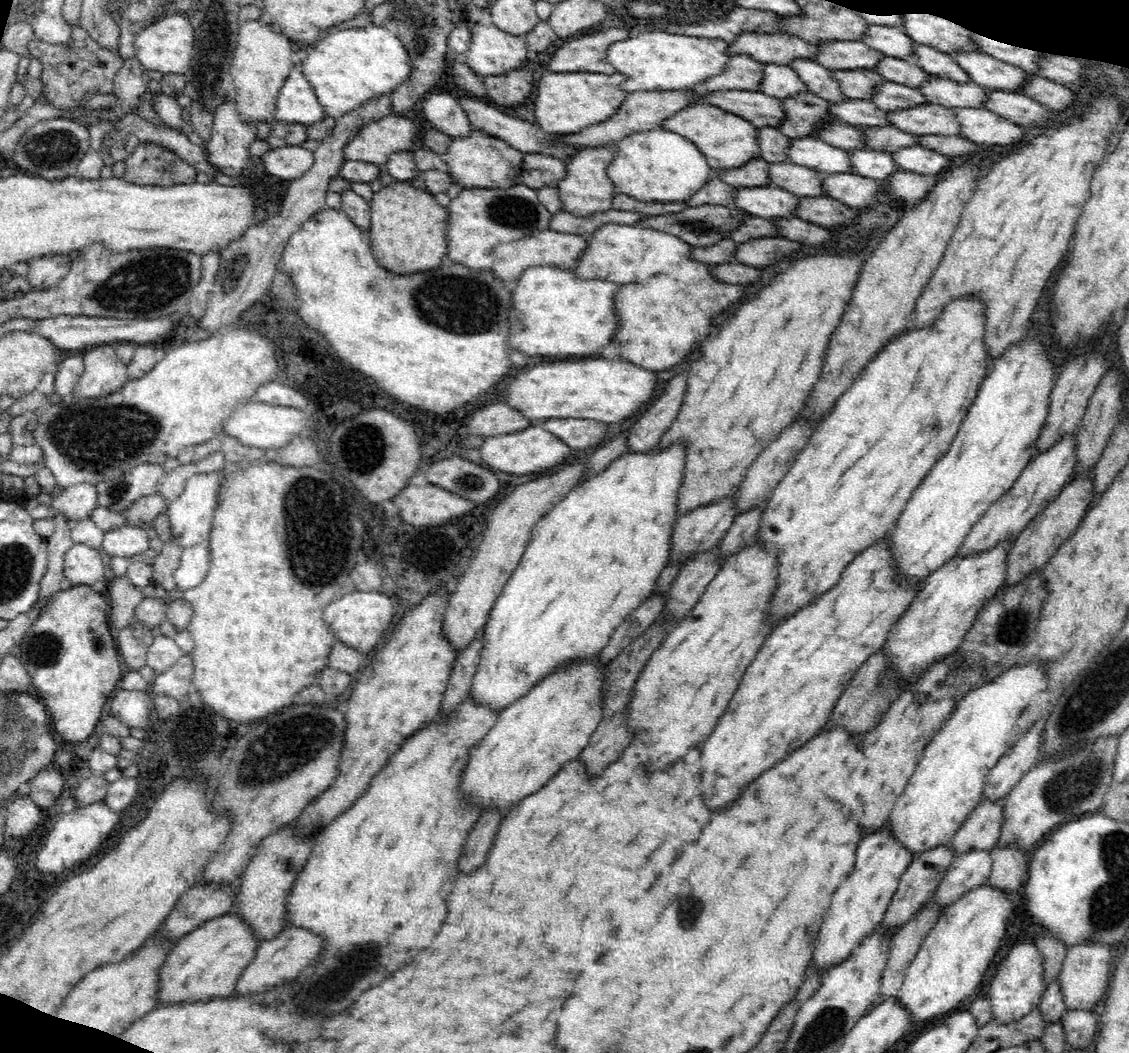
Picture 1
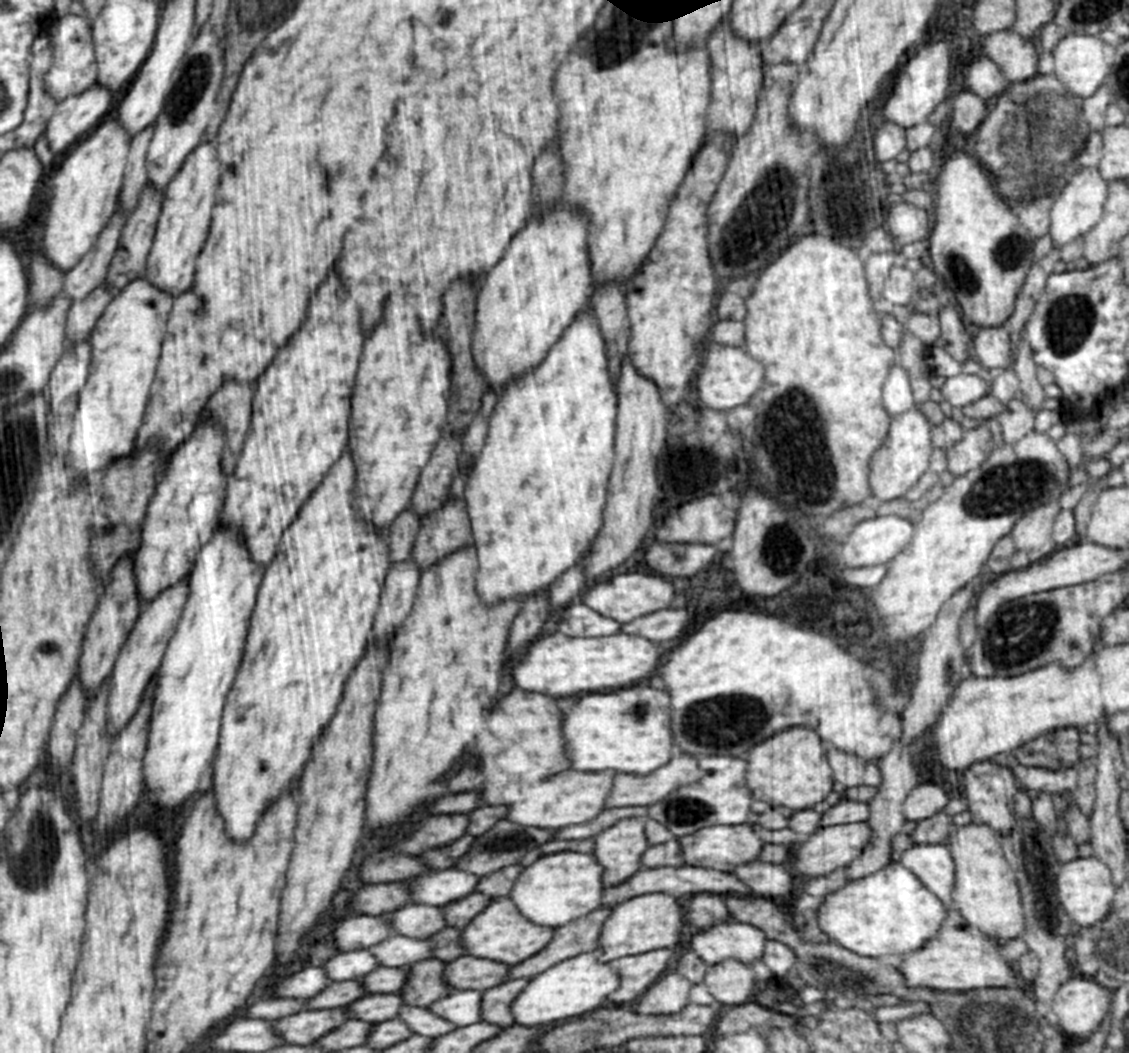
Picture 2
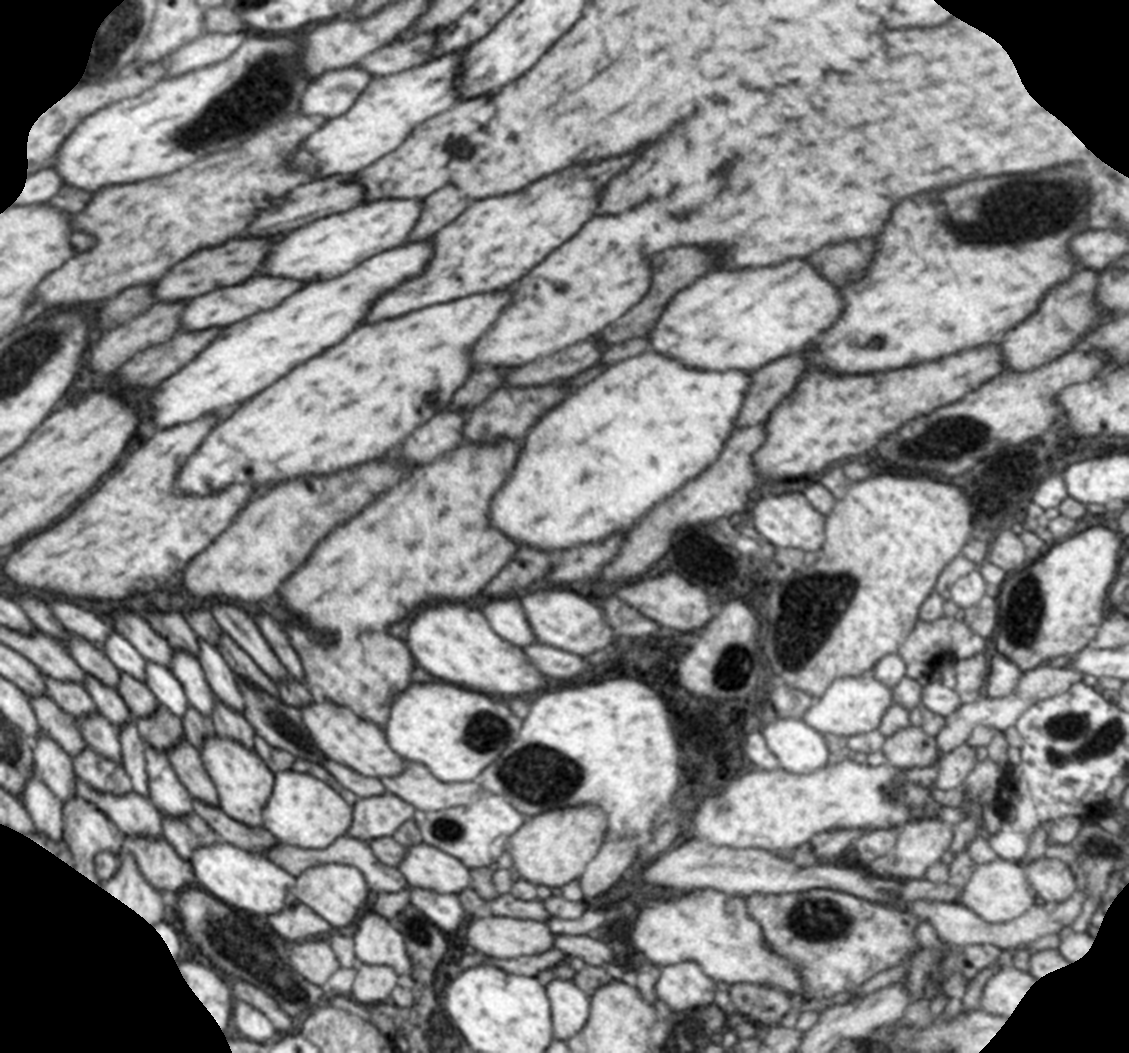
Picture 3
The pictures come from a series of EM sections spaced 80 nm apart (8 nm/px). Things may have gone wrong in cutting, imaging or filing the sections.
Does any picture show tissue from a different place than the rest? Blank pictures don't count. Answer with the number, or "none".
none

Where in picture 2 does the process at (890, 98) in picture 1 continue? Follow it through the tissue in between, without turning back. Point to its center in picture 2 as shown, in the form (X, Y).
(353, 1034)

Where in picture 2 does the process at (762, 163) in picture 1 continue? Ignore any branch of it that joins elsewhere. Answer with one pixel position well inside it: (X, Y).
(461, 914)

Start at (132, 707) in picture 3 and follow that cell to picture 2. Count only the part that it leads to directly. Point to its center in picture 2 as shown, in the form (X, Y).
(389, 981)

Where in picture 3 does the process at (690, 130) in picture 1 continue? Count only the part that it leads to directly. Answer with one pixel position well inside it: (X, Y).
(244, 784)

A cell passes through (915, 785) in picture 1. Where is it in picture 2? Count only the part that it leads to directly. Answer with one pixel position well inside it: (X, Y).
(127, 344)

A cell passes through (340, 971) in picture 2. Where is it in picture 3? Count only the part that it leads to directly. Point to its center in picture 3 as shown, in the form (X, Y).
(124, 656)

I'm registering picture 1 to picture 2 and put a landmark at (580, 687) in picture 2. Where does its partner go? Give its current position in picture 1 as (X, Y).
(606, 368)

